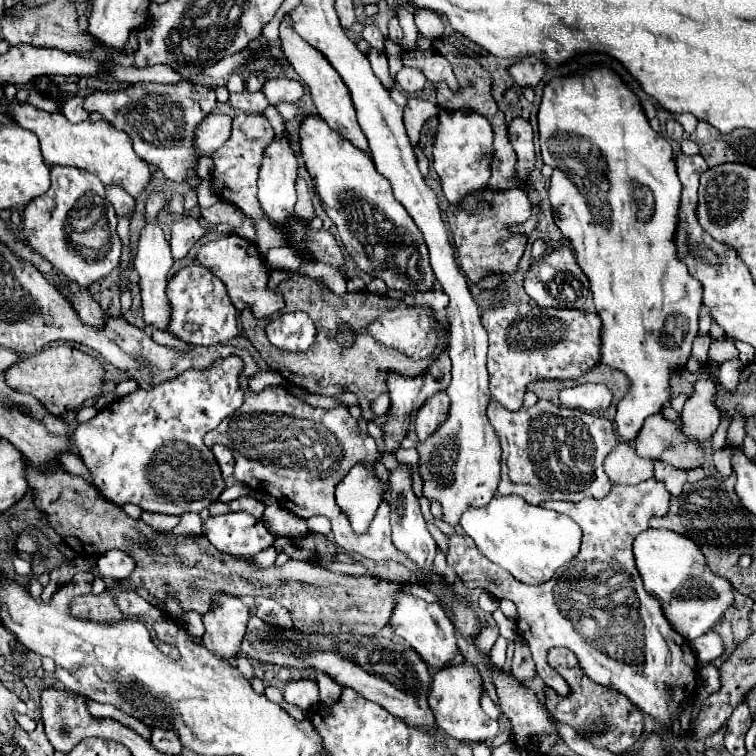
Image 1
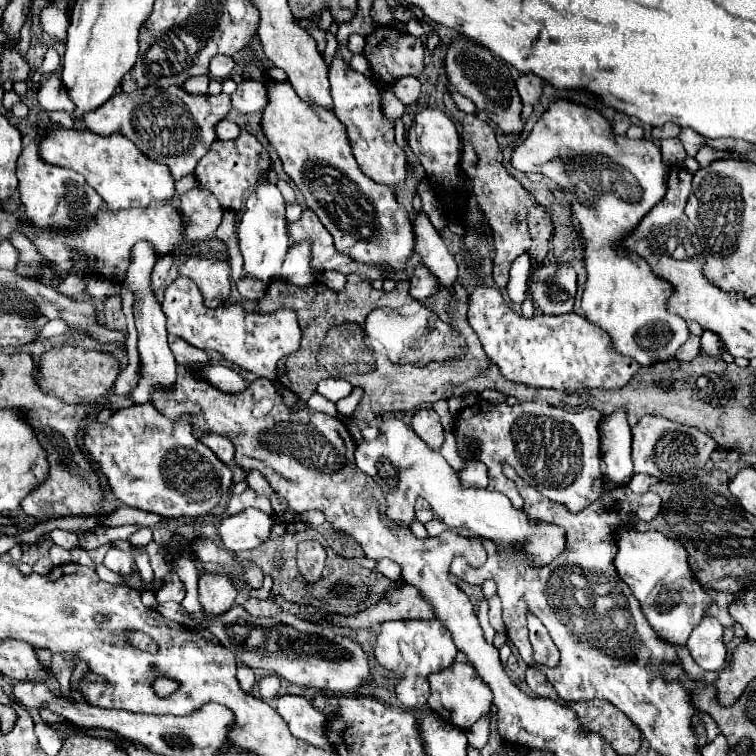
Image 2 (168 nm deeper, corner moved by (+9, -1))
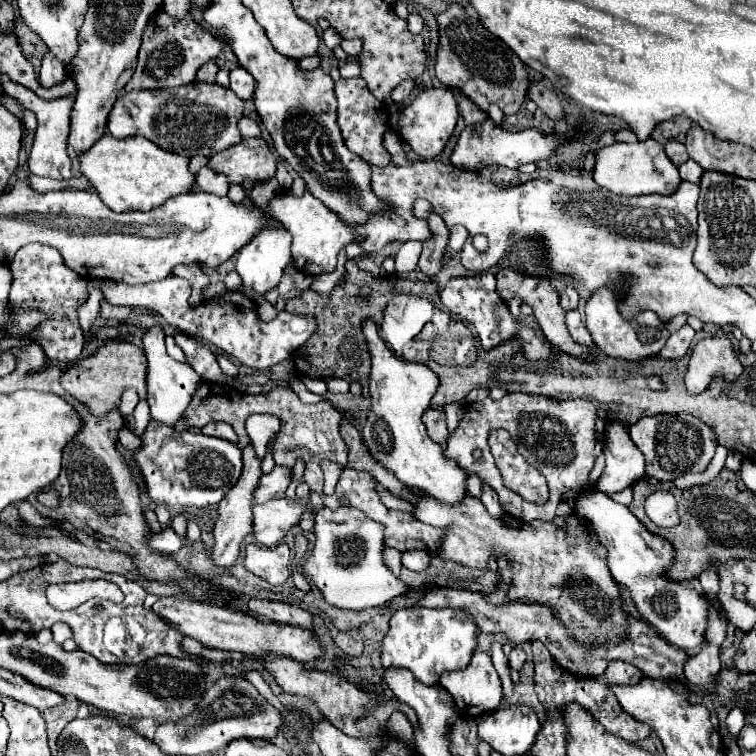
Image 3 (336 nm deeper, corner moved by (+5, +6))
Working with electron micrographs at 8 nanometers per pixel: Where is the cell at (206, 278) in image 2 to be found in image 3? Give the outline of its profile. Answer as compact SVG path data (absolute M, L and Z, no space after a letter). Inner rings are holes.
M179 264L173 268L173 274L175 276L181 276L181 278L187 278L189 284L191 284L191 306L197 306L203 302L203 290L209 286L209 276L203 272L203 268L199 264Z

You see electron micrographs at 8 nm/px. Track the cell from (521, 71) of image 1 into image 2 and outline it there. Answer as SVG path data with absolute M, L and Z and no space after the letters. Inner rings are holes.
M533 73L521 75L521 77L517 79L517 91L519 91L523 103L535 105L535 103L539 103L541 93L543 93L543 81L541 81L539 77L535 77Z

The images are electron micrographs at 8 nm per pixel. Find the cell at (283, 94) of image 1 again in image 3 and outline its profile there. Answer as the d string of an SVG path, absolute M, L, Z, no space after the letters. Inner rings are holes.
M241 66L231 70L231 86L229 86L241 100L249 100L255 94L255 78Z

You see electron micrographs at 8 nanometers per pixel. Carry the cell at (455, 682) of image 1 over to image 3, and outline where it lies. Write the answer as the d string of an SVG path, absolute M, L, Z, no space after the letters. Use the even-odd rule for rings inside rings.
M475 652L465 670L441 674L439 684L453 696L455 706L467 718L477 718L501 704L501 680L483 652Z

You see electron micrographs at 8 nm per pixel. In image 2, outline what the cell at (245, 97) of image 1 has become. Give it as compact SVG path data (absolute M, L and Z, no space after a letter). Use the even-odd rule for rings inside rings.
M147 87L135 93L115 93L103 109L87 113L85 127L97 135L121 133L131 139L141 153L169 167L175 179L193 173L197 161L217 141L215 125L231 111L231 97L221 95L189 95L183 87L171 87L171 95L161 87Z

